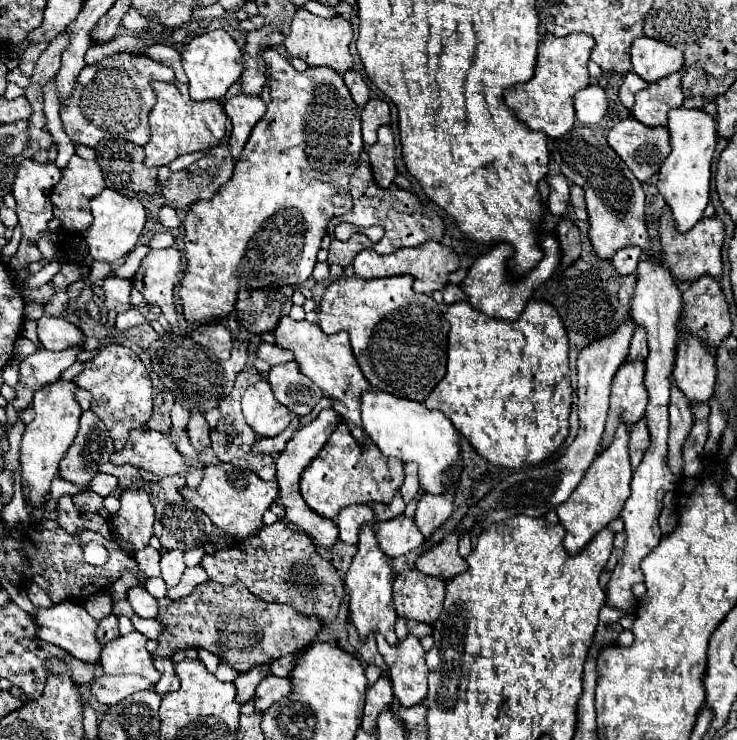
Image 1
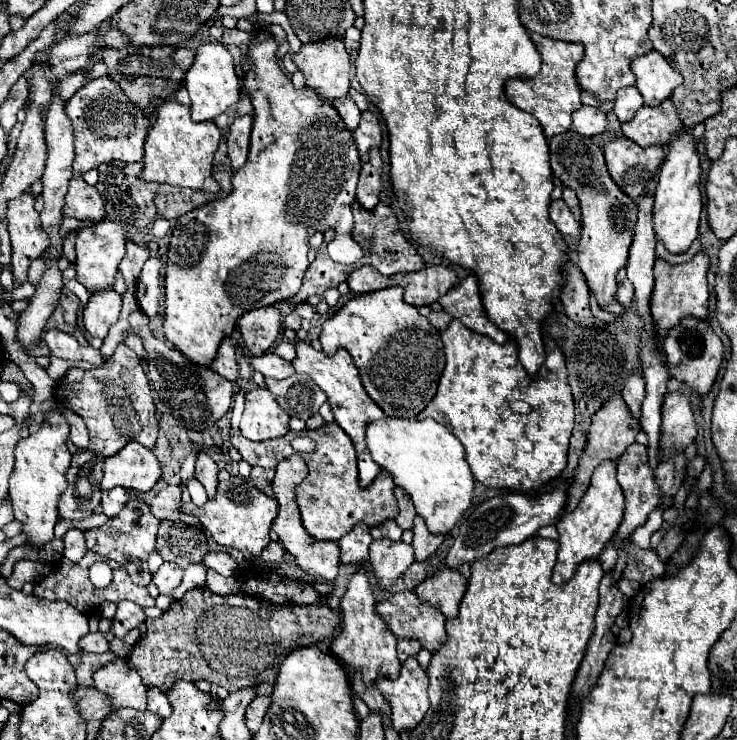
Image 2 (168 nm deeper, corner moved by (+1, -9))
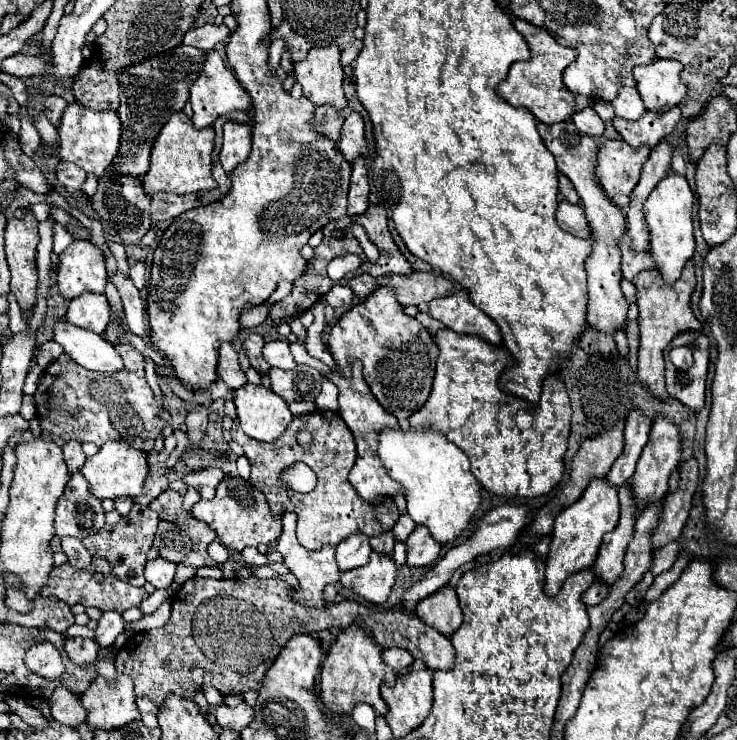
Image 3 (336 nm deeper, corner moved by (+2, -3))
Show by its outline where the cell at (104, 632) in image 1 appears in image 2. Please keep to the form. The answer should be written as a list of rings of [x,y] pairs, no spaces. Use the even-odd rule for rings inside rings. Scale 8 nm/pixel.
[[[93,632],[83,636],[79,640],[79,646],[81,646],[81,652],[109,652],[109,642],[103,632]]]

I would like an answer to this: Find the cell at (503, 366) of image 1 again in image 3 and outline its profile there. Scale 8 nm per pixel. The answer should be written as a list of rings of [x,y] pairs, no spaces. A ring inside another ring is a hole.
[[[442,328],[436,334],[436,346],[440,348],[440,356],[436,362],[436,376],[432,384],[430,398],[426,404],[414,412],[408,422],[414,430],[420,428],[432,428],[436,432],[442,432],[450,442],[454,442],[472,464],[472,474],[482,484],[484,490],[504,496],[504,498],[536,498],[542,494],[548,494],[564,474],[564,452],[568,448],[568,434],[570,434],[570,400],[564,388],[564,382],[558,376],[548,376],[542,388],[542,398],[538,404],[530,404],[522,398],[504,394],[498,388],[498,378],[502,370],[510,364],[510,354],[504,348],[488,346],[482,338],[462,336],[454,334],[452,330]],[[518,410],[524,410],[532,416],[532,426],[528,430],[520,430],[516,426],[516,414]]]

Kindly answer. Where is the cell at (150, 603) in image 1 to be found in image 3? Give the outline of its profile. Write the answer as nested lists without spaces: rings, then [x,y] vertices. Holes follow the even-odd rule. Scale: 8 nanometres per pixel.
[[[104,612],[102,618],[98,620],[98,628],[96,628],[96,642],[100,644],[100,648],[110,648],[116,640],[116,636],[124,630],[126,622],[122,618],[122,614],[118,612]]]

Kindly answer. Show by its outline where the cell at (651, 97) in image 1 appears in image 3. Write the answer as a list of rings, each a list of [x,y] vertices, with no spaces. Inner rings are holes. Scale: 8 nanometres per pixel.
[[[674,106],[664,114],[646,112],[638,122],[616,116],[612,120],[612,126],[622,136],[622,140],[626,140],[632,148],[638,148],[638,146],[654,148],[660,140],[664,140],[674,130],[678,120],[680,120],[680,108]]]

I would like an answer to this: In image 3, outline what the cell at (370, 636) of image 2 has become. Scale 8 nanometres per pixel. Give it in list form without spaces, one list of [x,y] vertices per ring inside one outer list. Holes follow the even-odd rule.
[[[352,624],[328,650],[328,656],[320,670],[320,700],[338,716],[350,714],[358,702],[370,704],[378,716],[386,716],[388,712],[388,706],[380,696],[380,686],[386,676],[392,676],[392,668],[382,662],[382,648],[372,640],[374,638],[368,636],[368,632]]]

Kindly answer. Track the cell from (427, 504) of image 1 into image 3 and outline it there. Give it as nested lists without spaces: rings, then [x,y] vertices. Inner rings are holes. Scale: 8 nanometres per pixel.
[[[416,526],[416,530],[406,540],[406,564],[410,568],[420,568],[432,564],[440,554],[440,544],[434,542],[426,526]]]

